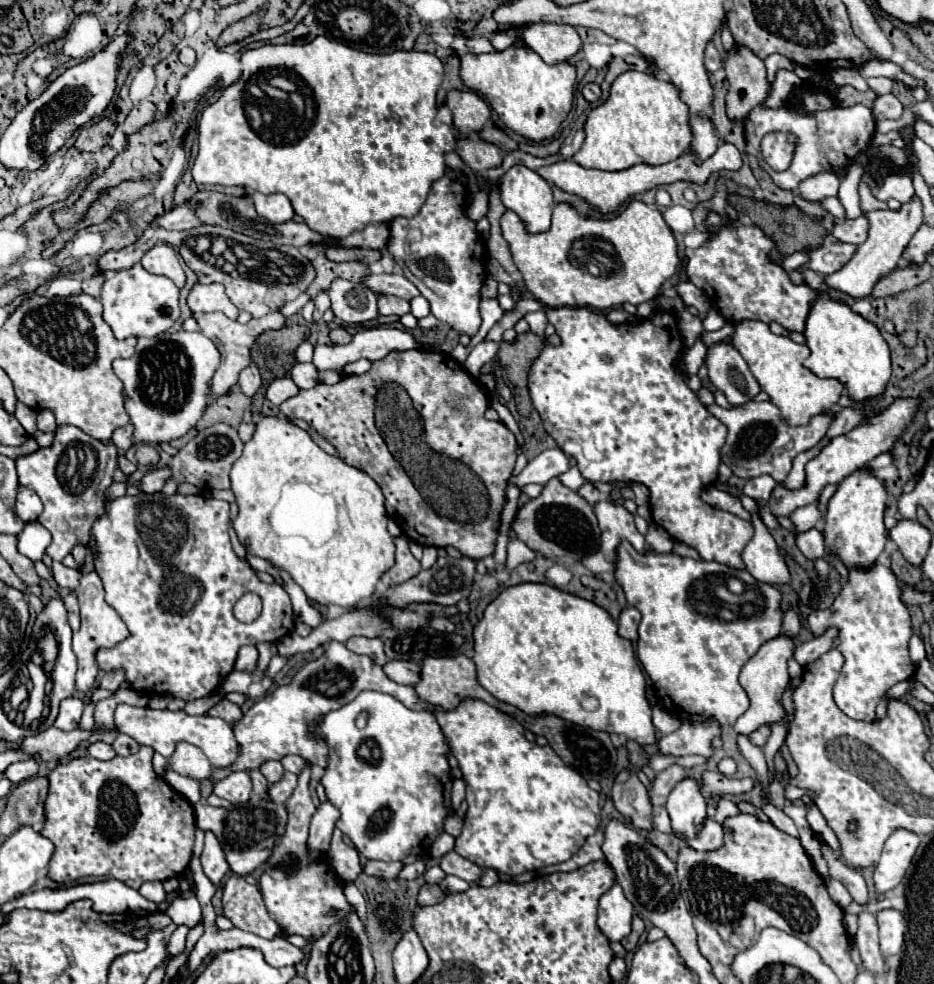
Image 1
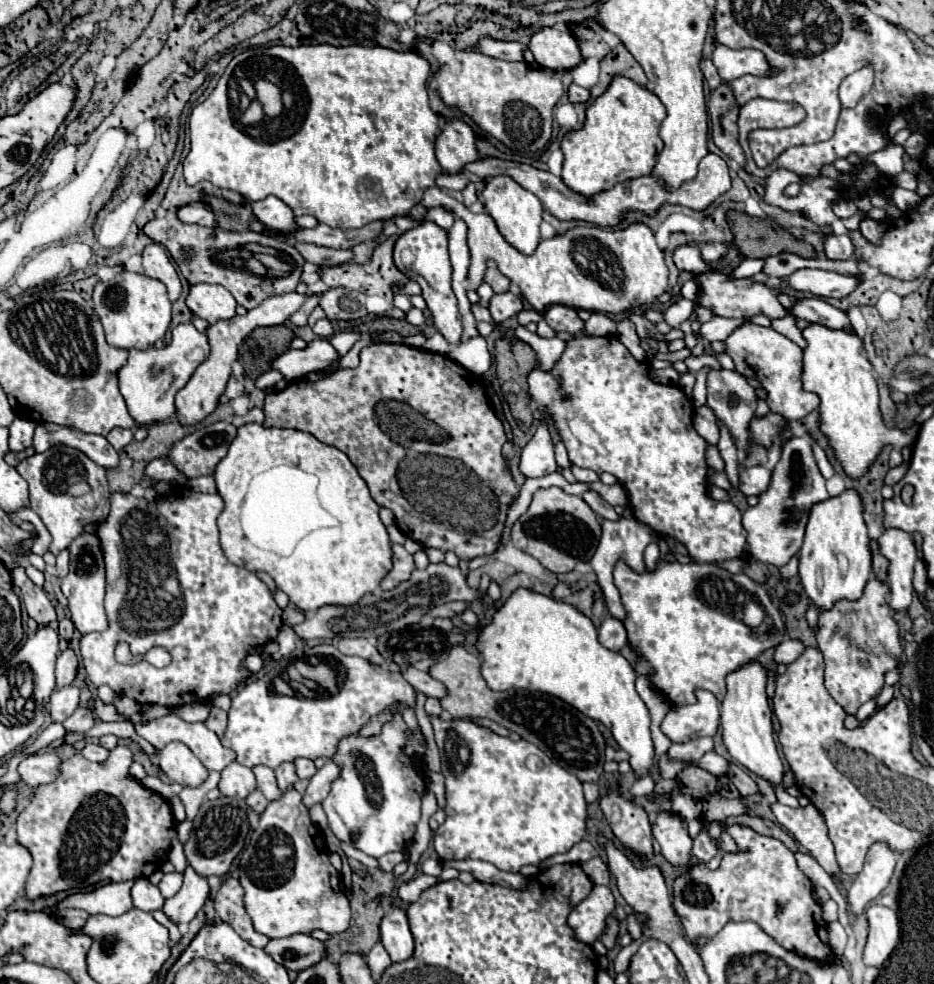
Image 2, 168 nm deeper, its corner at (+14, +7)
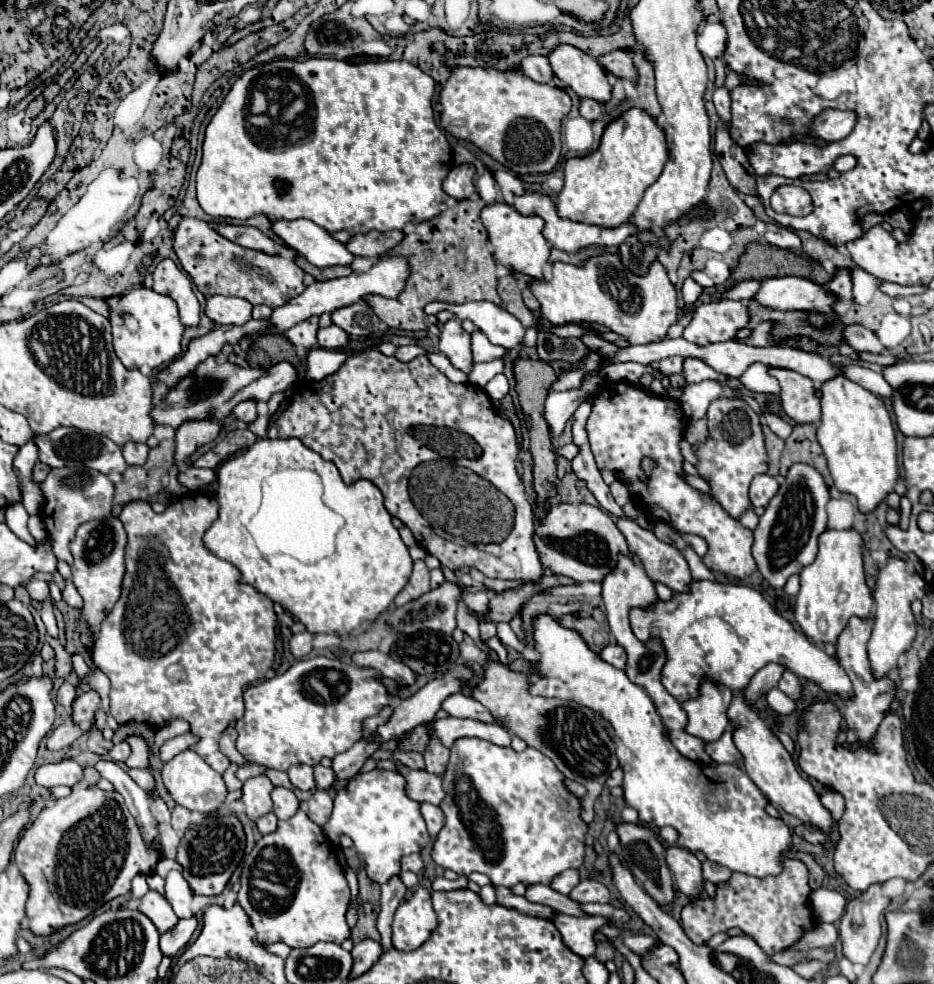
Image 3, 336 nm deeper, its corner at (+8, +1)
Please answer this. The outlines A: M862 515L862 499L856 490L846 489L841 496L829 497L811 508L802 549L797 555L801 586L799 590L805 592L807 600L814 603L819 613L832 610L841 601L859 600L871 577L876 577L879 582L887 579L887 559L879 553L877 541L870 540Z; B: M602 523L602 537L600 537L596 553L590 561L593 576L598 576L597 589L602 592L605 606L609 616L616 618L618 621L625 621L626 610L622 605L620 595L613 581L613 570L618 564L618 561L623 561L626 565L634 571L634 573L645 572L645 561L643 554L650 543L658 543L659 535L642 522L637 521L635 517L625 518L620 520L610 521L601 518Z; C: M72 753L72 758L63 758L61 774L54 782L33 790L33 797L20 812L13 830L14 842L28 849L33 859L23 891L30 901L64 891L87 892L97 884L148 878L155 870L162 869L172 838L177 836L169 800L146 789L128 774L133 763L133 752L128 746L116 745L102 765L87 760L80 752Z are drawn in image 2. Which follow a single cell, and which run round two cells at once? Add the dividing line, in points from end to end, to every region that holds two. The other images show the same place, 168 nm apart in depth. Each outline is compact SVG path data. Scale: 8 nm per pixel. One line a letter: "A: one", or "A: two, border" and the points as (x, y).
A: two, border (871, 541), (868, 547), (871, 555), (873, 576)
B: one
C: one

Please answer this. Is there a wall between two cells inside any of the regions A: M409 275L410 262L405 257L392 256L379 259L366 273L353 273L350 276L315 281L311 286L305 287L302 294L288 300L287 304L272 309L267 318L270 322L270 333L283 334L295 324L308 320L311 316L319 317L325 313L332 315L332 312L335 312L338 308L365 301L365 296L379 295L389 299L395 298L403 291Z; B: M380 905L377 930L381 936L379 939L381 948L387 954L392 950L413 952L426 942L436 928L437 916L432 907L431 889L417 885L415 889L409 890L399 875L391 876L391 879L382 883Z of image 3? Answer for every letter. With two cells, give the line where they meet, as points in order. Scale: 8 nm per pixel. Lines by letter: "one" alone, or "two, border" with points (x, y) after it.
A: one
B: two, border (411, 890), (393, 913), (390, 934), (393, 949)

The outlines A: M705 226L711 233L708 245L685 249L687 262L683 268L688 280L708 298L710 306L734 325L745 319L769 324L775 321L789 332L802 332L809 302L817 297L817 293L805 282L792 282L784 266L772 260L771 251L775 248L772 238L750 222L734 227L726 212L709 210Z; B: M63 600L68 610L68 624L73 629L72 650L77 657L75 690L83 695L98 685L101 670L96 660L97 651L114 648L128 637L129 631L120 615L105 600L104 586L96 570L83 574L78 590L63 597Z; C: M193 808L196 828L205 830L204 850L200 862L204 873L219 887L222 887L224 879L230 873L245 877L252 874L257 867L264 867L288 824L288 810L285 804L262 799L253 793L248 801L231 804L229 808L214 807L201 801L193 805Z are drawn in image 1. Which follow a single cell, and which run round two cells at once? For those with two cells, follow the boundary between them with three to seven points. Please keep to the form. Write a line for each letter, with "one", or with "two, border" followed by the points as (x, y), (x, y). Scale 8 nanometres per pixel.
A: one
B: two, border (75, 592), (80, 623), (73, 632)
C: two, border (205, 830), (209, 829), (218, 839), (230, 872)

